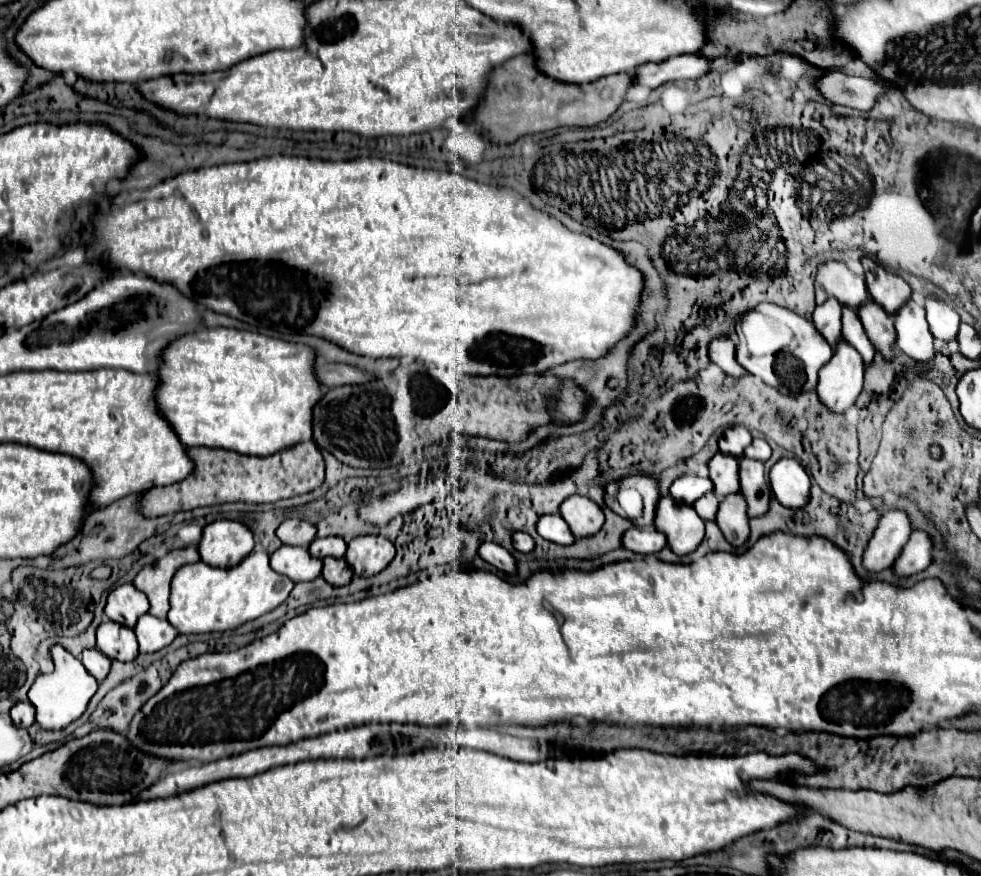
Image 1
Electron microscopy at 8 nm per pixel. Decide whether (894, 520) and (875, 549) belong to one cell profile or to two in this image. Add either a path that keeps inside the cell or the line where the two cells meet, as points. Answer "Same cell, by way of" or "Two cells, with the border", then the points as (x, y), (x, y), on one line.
Same cell, by way of (882, 534)

